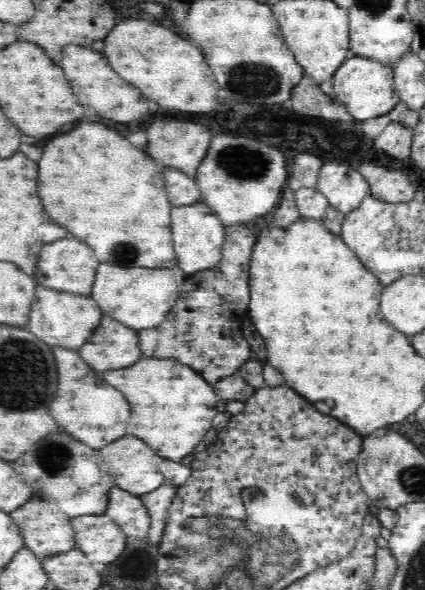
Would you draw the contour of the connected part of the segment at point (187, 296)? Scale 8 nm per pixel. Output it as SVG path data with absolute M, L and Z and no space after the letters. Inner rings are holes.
M245 224L225 228L221 260L215 268L192 273L166 319L154 330L137 331L137 348L144 357L175 359L198 372L210 385L222 377L237 373L251 358L251 346L245 341L240 324L248 303L249 256L254 230Z

